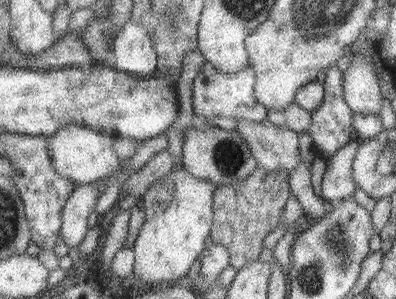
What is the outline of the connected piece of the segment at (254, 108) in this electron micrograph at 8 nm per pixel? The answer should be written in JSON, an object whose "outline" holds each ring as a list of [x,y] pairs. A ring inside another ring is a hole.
{"outline":[[[206,61],[206,64],[202,66],[200,74],[198,74],[196,80],[194,80],[192,93],[193,112],[195,112],[195,115],[202,117],[201,122],[212,122],[212,118],[222,115],[230,118],[234,117],[235,119],[240,117],[252,119],[256,122],[265,121],[269,110],[264,106],[264,103],[254,97],[255,84],[256,71],[254,71],[254,67],[252,66],[237,73],[224,73],[220,72],[210,61]]]}

